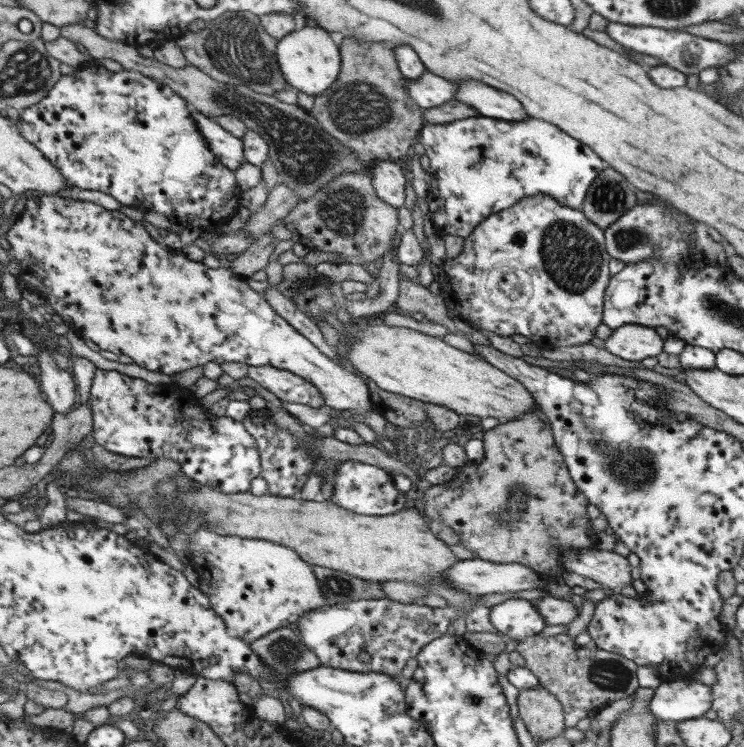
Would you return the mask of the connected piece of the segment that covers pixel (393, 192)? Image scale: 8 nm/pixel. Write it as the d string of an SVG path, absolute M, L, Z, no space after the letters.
M378 161L371 163L367 171L378 198L396 208L404 206L404 198L406 198L405 166L401 165L401 162Z

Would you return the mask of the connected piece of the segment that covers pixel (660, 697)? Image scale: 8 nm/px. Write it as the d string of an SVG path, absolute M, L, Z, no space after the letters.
M692 678L667 682L662 680L649 700L649 711L661 720L690 720L704 716L712 706L711 688Z

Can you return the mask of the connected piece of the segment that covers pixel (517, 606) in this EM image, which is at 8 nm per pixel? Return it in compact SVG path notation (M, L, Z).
M508 599L490 609L490 622L502 636L522 641L537 636L546 626L543 616L526 599Z

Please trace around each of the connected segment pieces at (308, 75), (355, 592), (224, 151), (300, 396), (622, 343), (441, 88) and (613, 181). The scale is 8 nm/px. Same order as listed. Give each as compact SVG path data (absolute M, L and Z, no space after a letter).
M299 26L290 34L283 36L277 42L276 56L288 88L298 88L308 96L316 97L330 88L337 81L341 69L339 47L329 32L322 27Z
M311 566L322 594L331 602L347 603L355 600L374 600L386 597L381 583L350 576L330 568Z
M193 109L191 116L206 139L210 151L224 166L235 172L242 162L246 162L241 138L232 136L214 118L204 116L201 112Z
M270 365L250 366L248 377L267 387L281 402L307 405L312 408L325 406L322 392L318 392L316 387L306 379L288 370L281 370Z
M624 324L614 328L612 335L605 341L608 352L624 360L640 362L645 358L658 357L664 341L655 329L639 324Z
M426 70L418 78L405 79L408 96L423 110L446 104L455 98L454 82Z
M606 167L590 185L582 212L602 230L637 205L637 188L612 167Z

